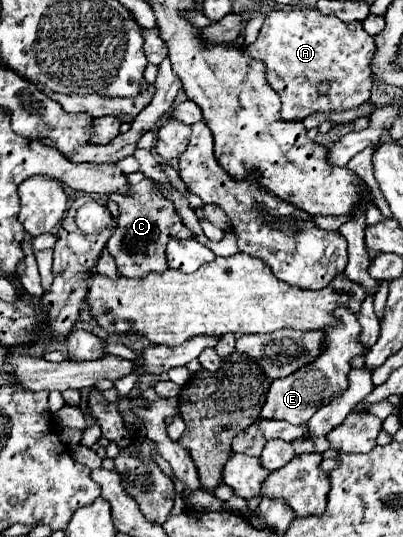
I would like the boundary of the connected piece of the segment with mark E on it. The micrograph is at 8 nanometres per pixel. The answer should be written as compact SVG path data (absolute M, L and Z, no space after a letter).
M341 308L341 312L337 312L337 324L333 328L325 328L325 338L327 340L325 340L323 356L319 356L317 362L307 364L305 368L297 370L295 374L275 380L271 384L267 402L265 402L259 418L263 418L263 420L285 420L285 422L291 422L291 424L303 424L323 404L337 398L347 388L347 372L351 370L349 360L357 354L363 354L363 348L357 340L359 332L361 332L361 326L359 326L357 318L351 312L345 312L345 308Z

